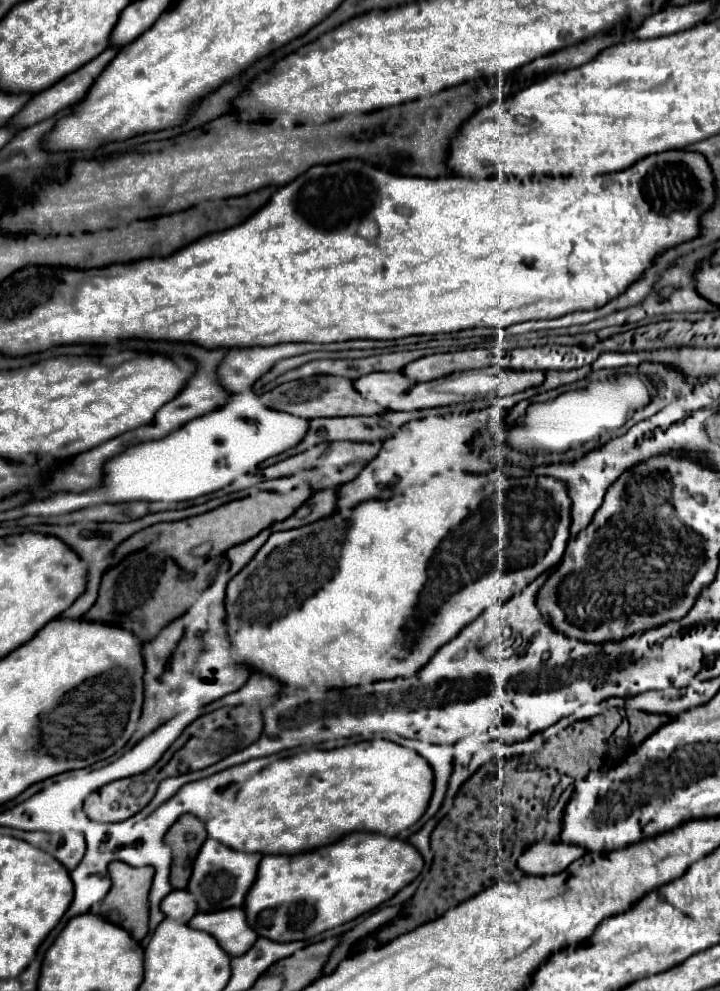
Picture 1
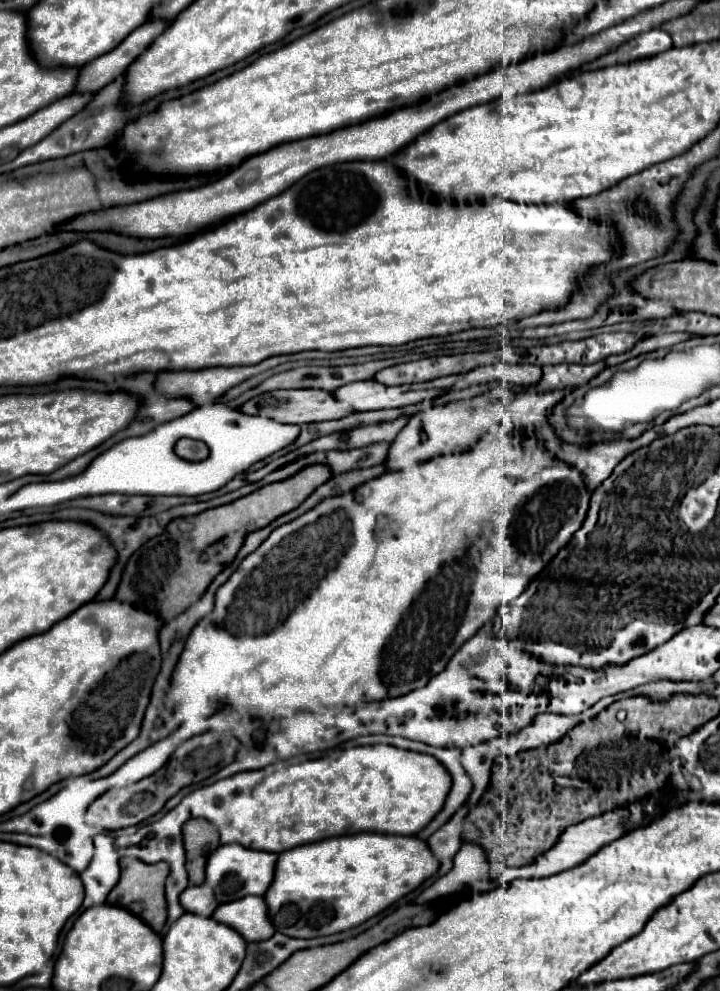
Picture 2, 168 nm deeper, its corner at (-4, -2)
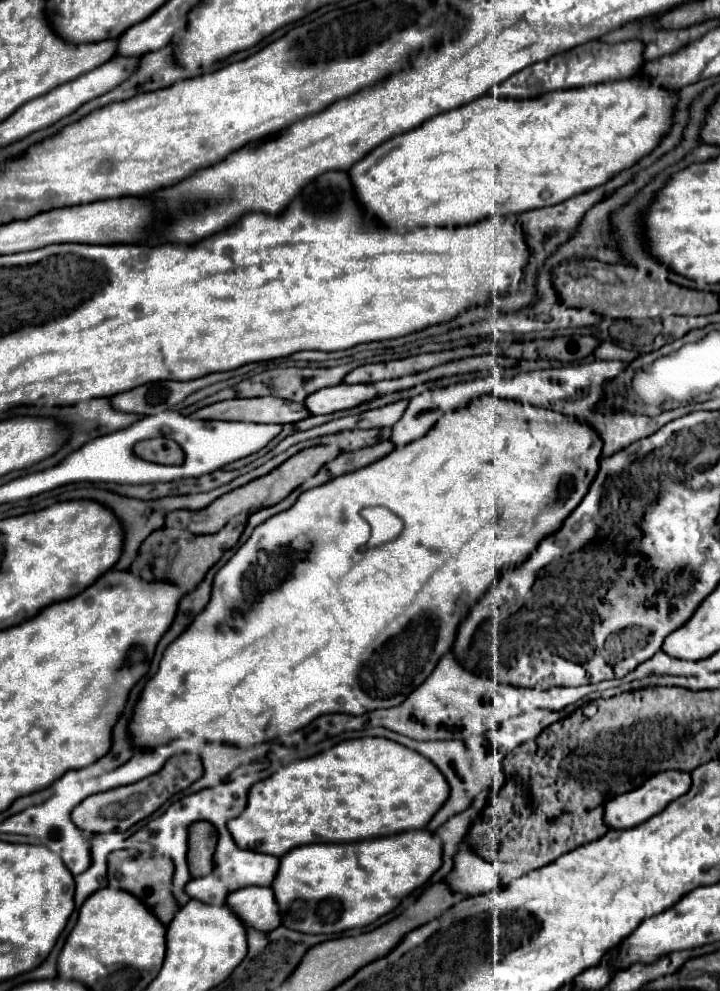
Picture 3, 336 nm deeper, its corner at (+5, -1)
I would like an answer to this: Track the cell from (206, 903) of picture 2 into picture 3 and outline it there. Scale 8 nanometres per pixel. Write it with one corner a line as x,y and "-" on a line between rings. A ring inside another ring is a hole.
214,875
208,877
200,877
200,879
192,879
186,885
186,895
190,899
196,901
204,901
206,905
224,905
228,891
224,889
224,885
220,885
220,881
216,881

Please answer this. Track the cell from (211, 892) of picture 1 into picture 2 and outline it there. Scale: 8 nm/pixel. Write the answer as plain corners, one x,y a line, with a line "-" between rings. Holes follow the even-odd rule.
241,844
219,846
207,862
207,880
205,882
213,888
219,904
233,902
233,900
239,900
239,898
245,898
251,894
263,896
273,882
275,864
277,864
277,854
249,850
249,848
243,848

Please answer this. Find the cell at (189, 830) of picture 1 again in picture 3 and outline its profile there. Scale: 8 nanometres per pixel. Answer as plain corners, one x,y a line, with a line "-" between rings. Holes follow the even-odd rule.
196,821
188,829
188,869
192,879
212,873
212,855
216,849
218,833
212,823

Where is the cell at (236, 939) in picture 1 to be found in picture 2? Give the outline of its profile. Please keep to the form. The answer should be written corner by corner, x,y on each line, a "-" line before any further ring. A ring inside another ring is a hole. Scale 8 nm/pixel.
265,896
241,898
241,902
221,904
213,918
235,928
247,942
261,942
275,934
265,908

